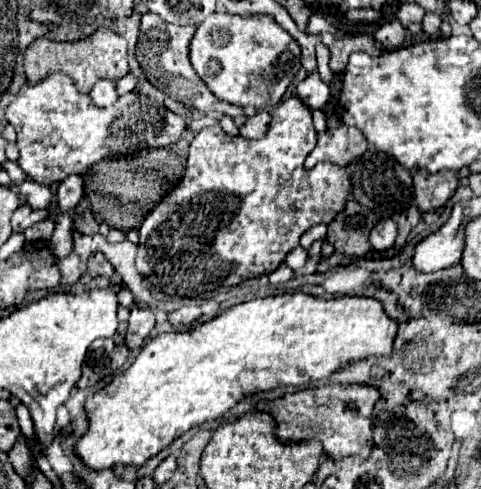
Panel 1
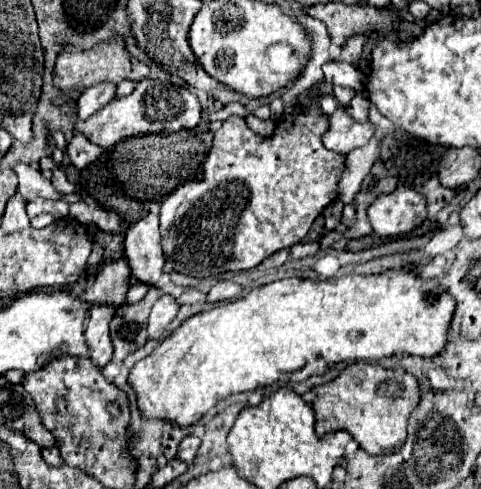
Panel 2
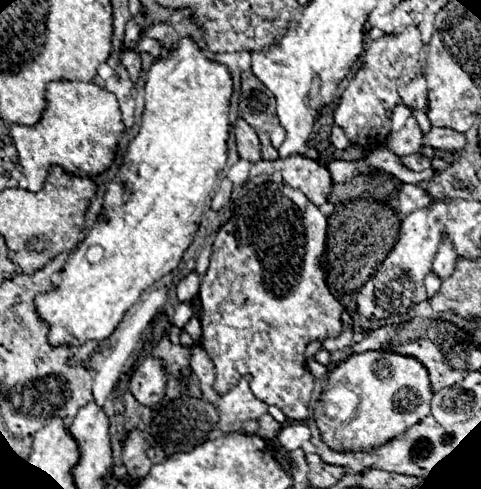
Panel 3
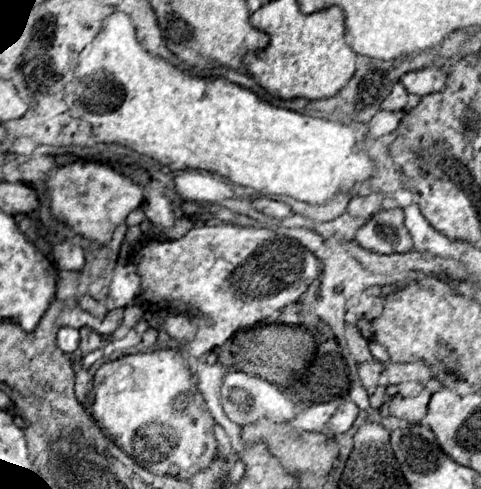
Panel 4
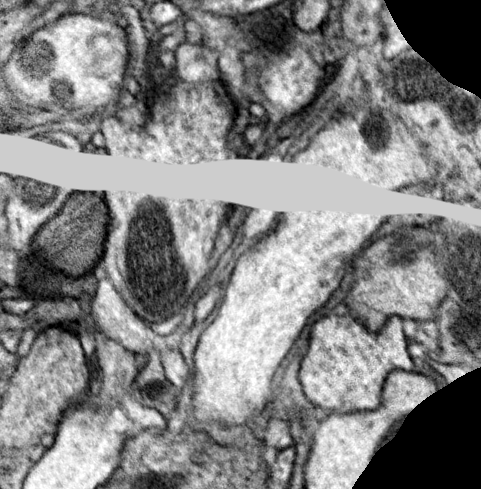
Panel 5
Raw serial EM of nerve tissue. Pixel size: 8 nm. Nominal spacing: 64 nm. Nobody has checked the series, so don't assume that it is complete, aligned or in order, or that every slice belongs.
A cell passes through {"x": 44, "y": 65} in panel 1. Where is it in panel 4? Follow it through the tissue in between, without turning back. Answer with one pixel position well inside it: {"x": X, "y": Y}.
{"x": 300, "y": 450}

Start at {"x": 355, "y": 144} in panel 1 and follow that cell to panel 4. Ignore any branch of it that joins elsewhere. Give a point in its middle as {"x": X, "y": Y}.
{"x": 124, "y": 290}

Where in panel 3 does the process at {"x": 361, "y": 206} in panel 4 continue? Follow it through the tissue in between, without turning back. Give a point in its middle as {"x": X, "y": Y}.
{"x": 247, "y": 146}

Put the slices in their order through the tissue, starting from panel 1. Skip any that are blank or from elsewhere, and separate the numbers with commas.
1, 3, 2, 5, 4

